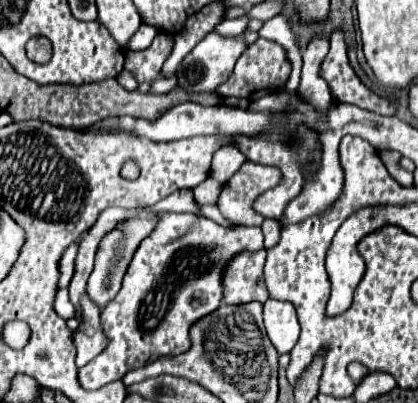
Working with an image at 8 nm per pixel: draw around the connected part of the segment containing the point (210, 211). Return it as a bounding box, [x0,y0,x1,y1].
[196,204,232,226]

